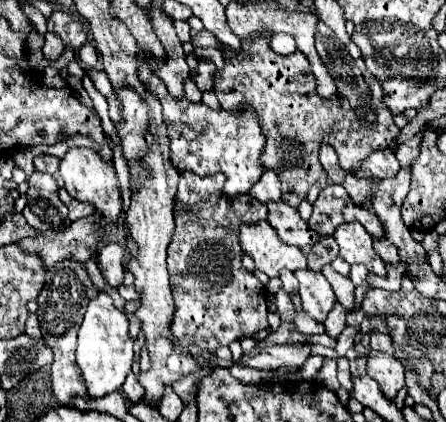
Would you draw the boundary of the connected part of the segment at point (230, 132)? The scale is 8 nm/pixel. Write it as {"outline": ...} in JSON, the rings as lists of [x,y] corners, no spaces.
{"outline":[[[150,83],[154,95],[162,101],[164,123],[168,125],[170,139],[170,161],[182,171],[192,171],[200,177],[212,177],[216,173],[226,175],[224,193],[234,199],[242,193],[248,193],[250,187],[262,177],[264,167],[260,165],[260,151],[264,147],[264,135],[258,125],[258,117],[254,111],[234,113],[234,111],[212,111],[202,103],[174,101],[170,95],[162,97],[162,93]]]}

